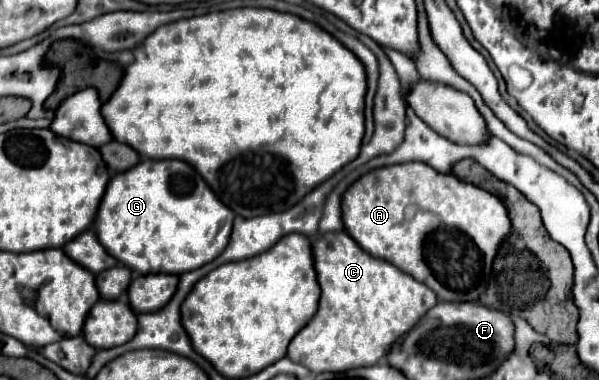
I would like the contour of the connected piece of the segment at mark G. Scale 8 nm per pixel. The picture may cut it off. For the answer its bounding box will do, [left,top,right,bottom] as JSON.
[96,160,236,274]

